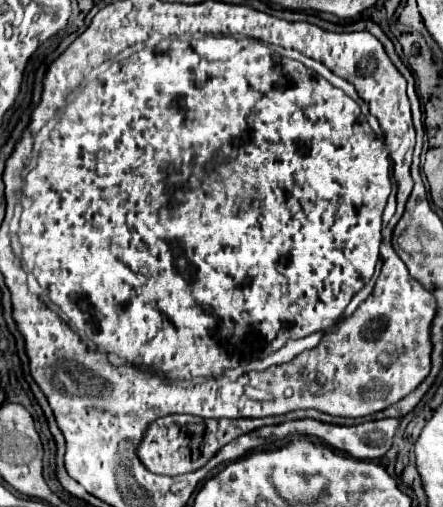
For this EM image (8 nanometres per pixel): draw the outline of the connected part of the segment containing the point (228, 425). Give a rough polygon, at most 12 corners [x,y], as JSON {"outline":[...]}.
{"outline":[[295,411],[265,419],[203,419],[207,433],[201,451],[221,447],[265,425],[303,419]]}

